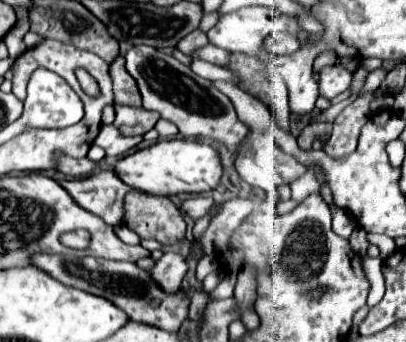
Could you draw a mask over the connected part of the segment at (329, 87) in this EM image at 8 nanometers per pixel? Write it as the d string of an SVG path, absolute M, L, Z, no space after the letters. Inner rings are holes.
M327 66L319 72L319 96L331 100L335 96L339 96L341 92L345 92L349 88L351 82L351 72L343 66Z

